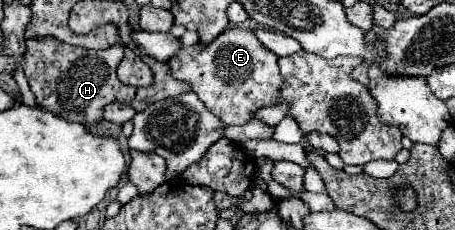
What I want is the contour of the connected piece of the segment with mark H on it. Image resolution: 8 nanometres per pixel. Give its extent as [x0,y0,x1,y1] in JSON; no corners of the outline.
[24,38,192,128]

